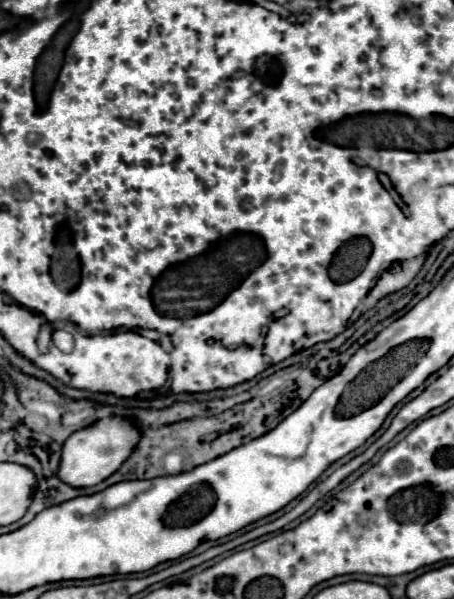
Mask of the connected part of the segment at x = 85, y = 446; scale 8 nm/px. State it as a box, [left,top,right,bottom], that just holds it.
[59,417,139,487]

